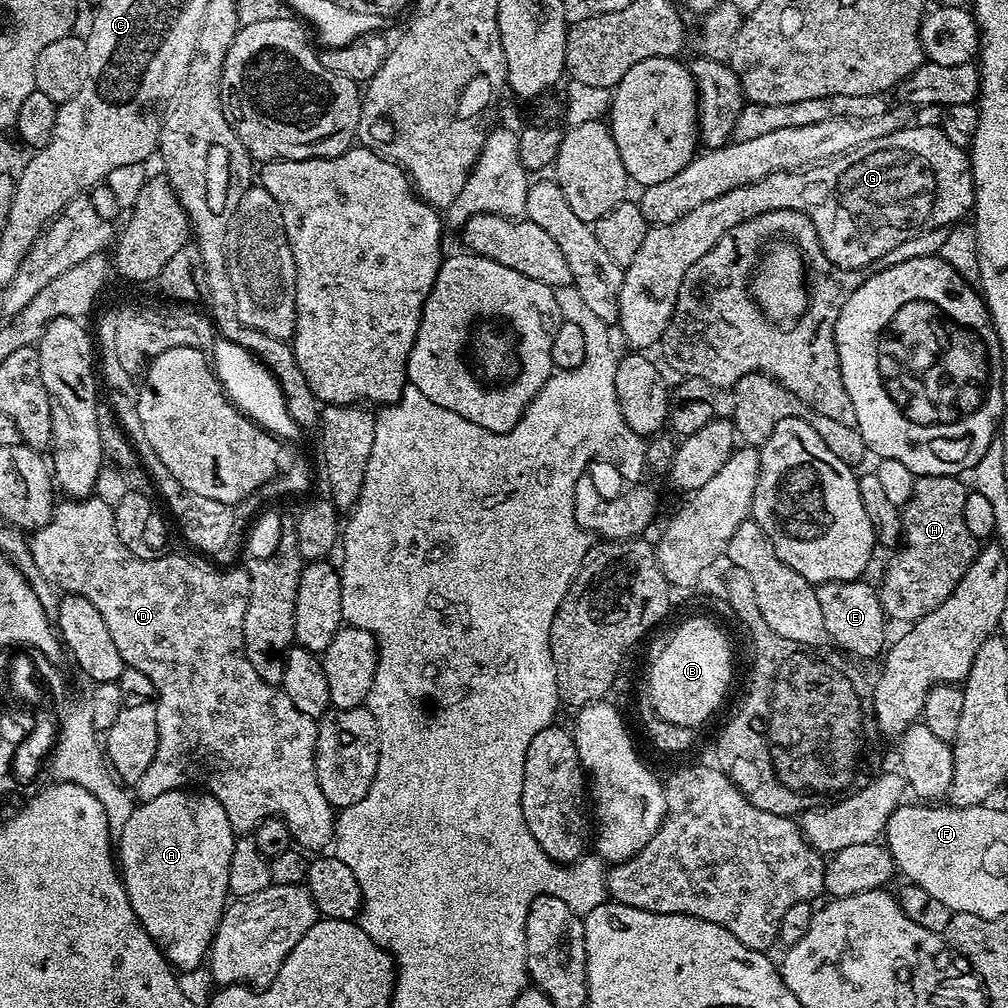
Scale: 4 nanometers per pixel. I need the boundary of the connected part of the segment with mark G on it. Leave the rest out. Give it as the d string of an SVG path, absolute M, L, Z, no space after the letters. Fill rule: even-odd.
M909 126L900 128L894 134L886 134L886 138L878 138L866 142L862 146L858 146L854 150L850 150L846 154L836 157L834 160L825 160L821 163L811 165L803 170L795 172L775 172L753 184L746 186L738 186L734 190L730 190L726 194L722 194L718 198L710 198L710 202L702 202L702 206L694 206L694 210L690 210L690 214L686 214L682 218L678 218L678 222L673 224L657 224L649 227L646 234L646 242L642 242L641 249L638 254L634 254L634 262L630 262L624 268L624 282L620 291L620 315L618 317L618 325L620 324L620 332L624 335L624 340L629 344L632 350L648 350L651 344L659 345L662 337L667 333L669 324L672 323L672 311L676 305L678 298L678 290L682 286L682 278L686 278L686 270L690 270L690 266L694 266L694 262L698 262L698 258L702 258L702 254L706 254L706 250L710 250L720 239L724 237L727 231L732 227L738 226L744 220L753 220L767 212L777 212L778 210L794 210L795 212L804 212L812 220L812 225L816 227L816 233L821 244L824 245L828 260L837 269L862 268L875 259L881 258L882 255L894 250L894 246L902 246L902 242L907 242L909 238L914 238L923 232L929 232L935 228L948 228L949 226L963 221L964 216L973 211L976 202L976 183L972 177L972 161L969 153L963 147L955 145L944 133L943 127L934 128L918 128Z

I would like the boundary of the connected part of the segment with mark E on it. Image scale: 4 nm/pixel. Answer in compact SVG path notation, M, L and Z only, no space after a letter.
M863 579L831 580L816 588L816 597L822 606L824 631L830 640L838 647L845 648L852 656L879 657L886 648L886 640L884 644L886 613L883 604L880 603L879 591L864 583Z

